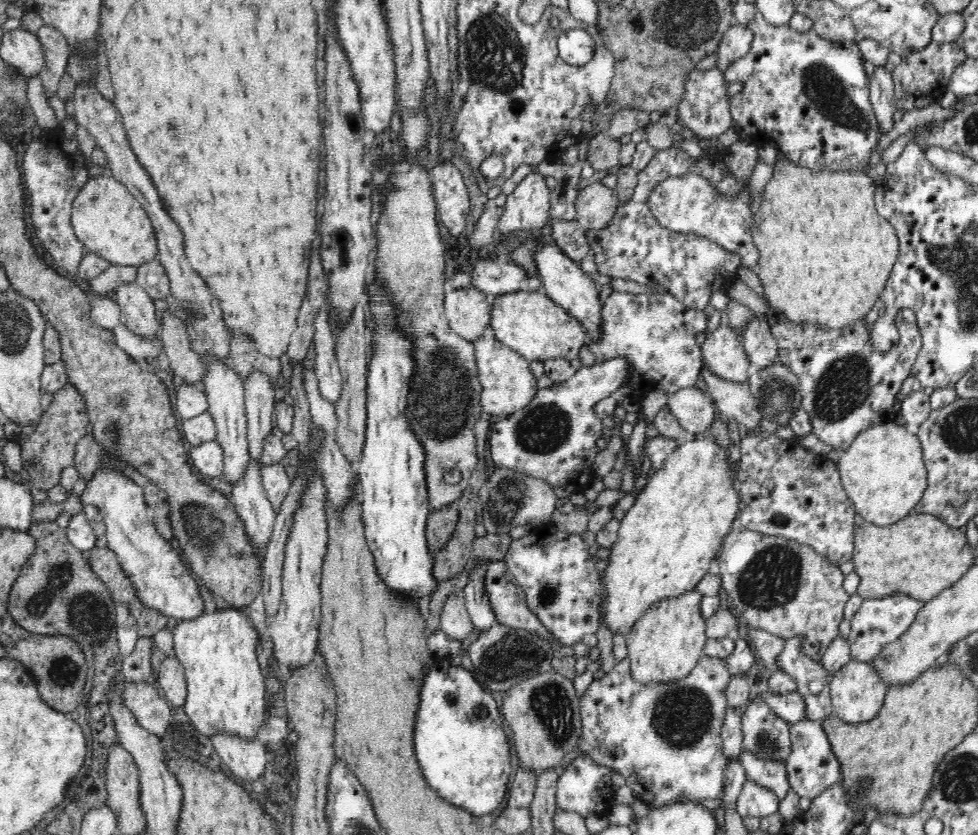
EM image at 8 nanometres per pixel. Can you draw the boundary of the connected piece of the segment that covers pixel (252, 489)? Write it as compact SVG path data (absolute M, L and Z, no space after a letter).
M251 458L246 464L244 476L236 487L232 487L230 500L244 523L245 533L252 541L261 565L272 538L276 513L263 487L260 464Z

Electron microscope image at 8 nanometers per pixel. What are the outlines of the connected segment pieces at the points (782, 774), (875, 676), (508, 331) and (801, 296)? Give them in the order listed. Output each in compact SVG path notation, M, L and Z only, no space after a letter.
M744 751L740 756L747 779L770 789L778 795L780 802L790 790L785 762L773 762L757 758L752 751Z
M850 659L830 678L829 693L835 716L850 724L856 724L869 721L878 714L887 693L887 686L870 662Z
M517 291L492 299L491 326L495 337L524 359L543 362L548 359L574 360L584 346L585 330L576 317L558 306L543 291Z
M788 157L777 158L773 166L773 176L763 188L762 202L758 211L753 214L751 233L753 243L759 253L756 273L761 280L762 287L764 287L763 296L774 309L784 313L792 323L820 325L824 329L841 329L862 317L866 317L874 303L879 300L880 293L885 290L884 286L886 286L886 282L890 278L891 270L899 253L899 238L896 236L890 222L880 216L876 210L875 190L875 181L863 171L832 171L826 169L813 171L794 164Z

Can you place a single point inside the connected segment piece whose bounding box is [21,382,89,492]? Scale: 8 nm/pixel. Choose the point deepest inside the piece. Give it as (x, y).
(45, 453)

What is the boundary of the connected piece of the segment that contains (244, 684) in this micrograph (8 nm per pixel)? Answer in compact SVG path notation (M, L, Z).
M220 601L214 613L178 622L173 639L172 655L182 663L187 682L184 710L199 735L205 741L220 732L255 740L266 718L267 701L265 675L256 657L258 635L248 614Z

